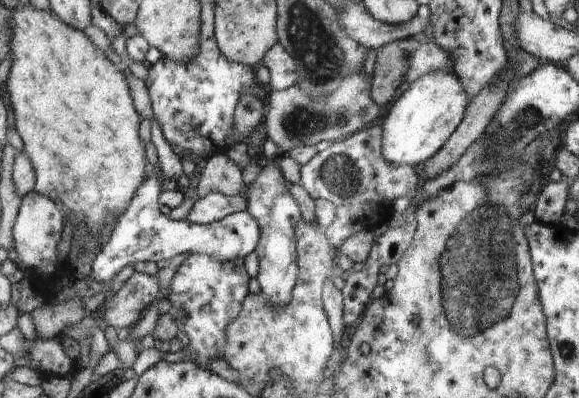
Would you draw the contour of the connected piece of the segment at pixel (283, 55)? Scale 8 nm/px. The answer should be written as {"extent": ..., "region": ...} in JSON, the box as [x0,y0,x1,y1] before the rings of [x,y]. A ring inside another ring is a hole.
{"extent":[263,46,298,90],"region":[[[272,46],[266,53],[263,65],[268,67],[270,72],[268,84],[270,90],[285,90],[296,85],[298,75],[296,75],[294,59],[285,47]]]}

